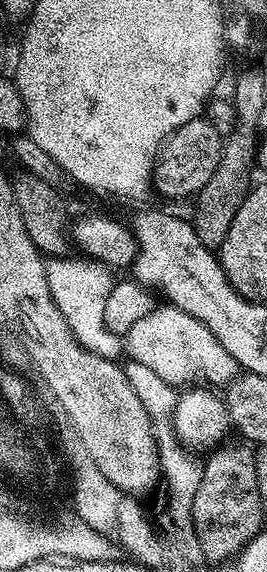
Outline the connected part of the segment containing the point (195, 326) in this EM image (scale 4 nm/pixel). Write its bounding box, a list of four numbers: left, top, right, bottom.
[128,306,239,386]

